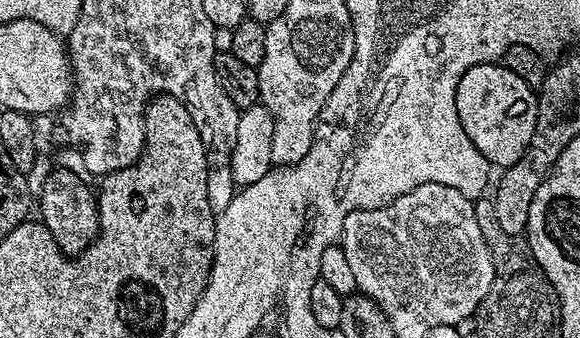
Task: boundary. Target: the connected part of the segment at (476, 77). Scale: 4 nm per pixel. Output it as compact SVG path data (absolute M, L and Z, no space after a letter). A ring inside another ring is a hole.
M483 62L474 68L470 68L458 80L456 89L456 107L458 108L458 120L462 120L462 128L466 128L466 136L478 148L482 156L493 167L507 168L513 166L518 160L522 160L522 152L530 144L530 136L534 136L534 120L536 119L537 91L522 80L522 76L514 76L510 68L496 62Z

